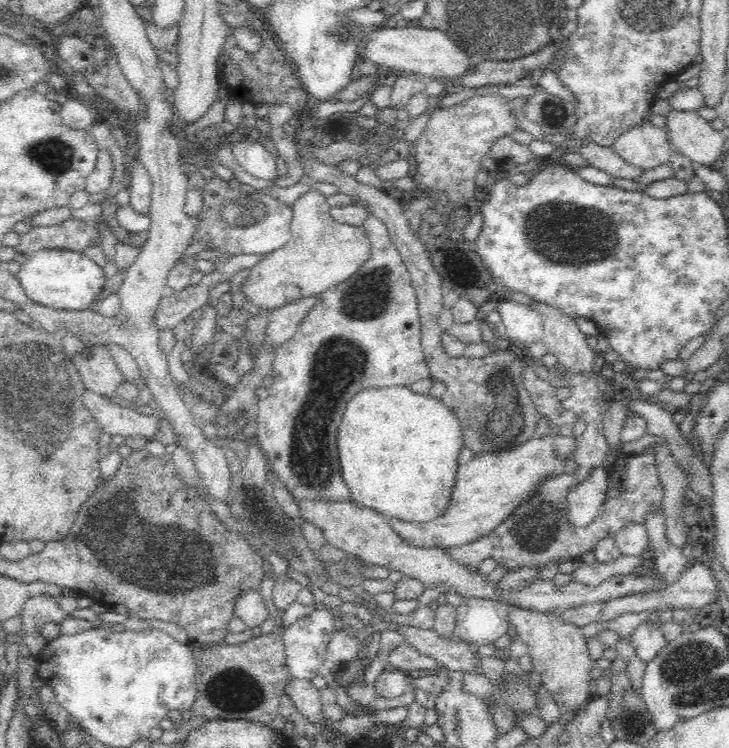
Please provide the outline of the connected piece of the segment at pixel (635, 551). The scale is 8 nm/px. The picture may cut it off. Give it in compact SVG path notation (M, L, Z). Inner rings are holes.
M626 524L618 532L614 532L612 540L616 542L620 556L648 556L650 552L650 534L646 524Z

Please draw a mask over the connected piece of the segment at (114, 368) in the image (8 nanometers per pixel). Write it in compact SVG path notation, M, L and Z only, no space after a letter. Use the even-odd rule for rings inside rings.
M104 344L84 346L84 350L70 360L72 364L76 364L80 374L80 384L86 390L118 400L118 386L126 382L126 376L106 348L108 346Z

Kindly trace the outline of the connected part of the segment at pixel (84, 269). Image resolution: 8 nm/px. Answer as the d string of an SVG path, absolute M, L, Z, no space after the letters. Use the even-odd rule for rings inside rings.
M46 248L36 252L30 260L20 264L22 270L18 272L18 282L26 300L32 304L58 308L58 310L88 310L94 298L104 290L108 278L104 276L102 268L96 266L88 256L70 252L70 250L56 250Z

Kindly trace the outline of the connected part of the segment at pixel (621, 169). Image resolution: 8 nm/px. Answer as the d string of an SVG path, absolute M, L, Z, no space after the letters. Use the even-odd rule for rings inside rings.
M588 144L580 150L576 150L584 160L588 160L588 164L592 168L598 168L606 174L610 174L612 178L622 178L622 180L632 180L636 182L644 172L640 168L634 168L630 164L626 164L624 160L620 160L612 148L602 148L596 144Z

